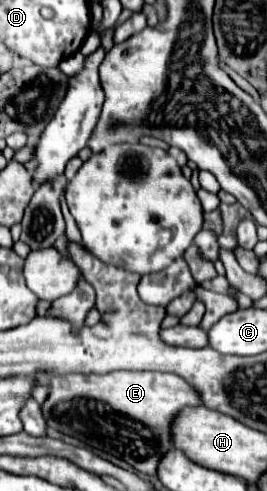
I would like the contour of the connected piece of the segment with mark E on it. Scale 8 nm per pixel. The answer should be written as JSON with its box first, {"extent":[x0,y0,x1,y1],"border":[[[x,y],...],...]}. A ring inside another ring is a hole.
{"extent":[42,370,200,474],"border":[[[114,370],[108,374],[64,374],[50,378],[50,392],[42,404],[42,416],[48,428],[68,434],[82,444],[126,460],[142,474],[156,474],[160,458],[172,448],[170,422],[184,406],[200,406],[200,396],[188,382],[176,374]]]}

